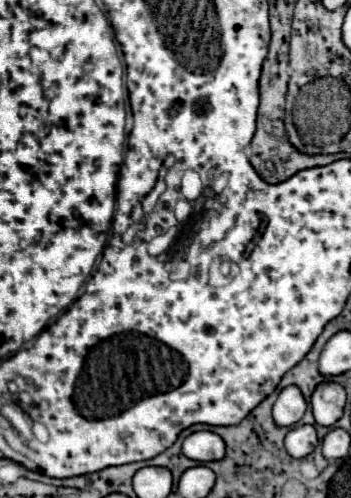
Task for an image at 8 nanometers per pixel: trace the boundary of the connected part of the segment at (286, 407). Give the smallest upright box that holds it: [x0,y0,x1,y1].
[273,386,307,426]

